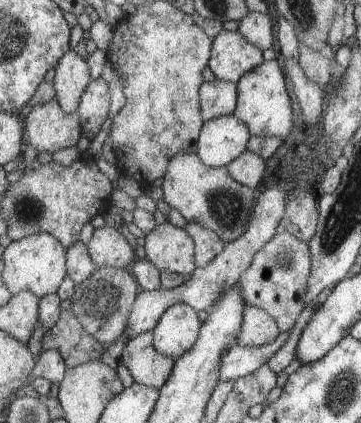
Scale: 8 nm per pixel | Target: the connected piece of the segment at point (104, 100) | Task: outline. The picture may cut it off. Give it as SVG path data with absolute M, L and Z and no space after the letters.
M102 77L91 82L82 95L81 105L75 113L81 120L82 134L87 140L93 141L107 120L109 98L109 88Z

